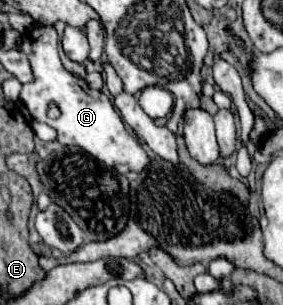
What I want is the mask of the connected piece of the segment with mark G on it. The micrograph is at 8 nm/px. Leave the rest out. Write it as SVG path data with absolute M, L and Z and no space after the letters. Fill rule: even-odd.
M33 25L23 37L21 37L21 45L19 49L27 55L31 69L33 69L33 81L25 83L21 89L21 101L23 105L29 109L29 113L33 115L35 121L47 123L57 131L57 141L61 145L77 145L83 151L91 153L97 161L103 161L105 165L111 165L115 169L121 169L123 173L127 171L135 171L141 173L151 159L147 157L145 149L141 147L141 143L137 141L137 137L125 129L123 119L119 115L119 111L111 105L109 97L103 91L93 91L85 79L71 75L59 59L57 53L57 33L53 27L45 27L45 25ZM55 103L59 107L59 117L51 119L47 115L49 105Z

